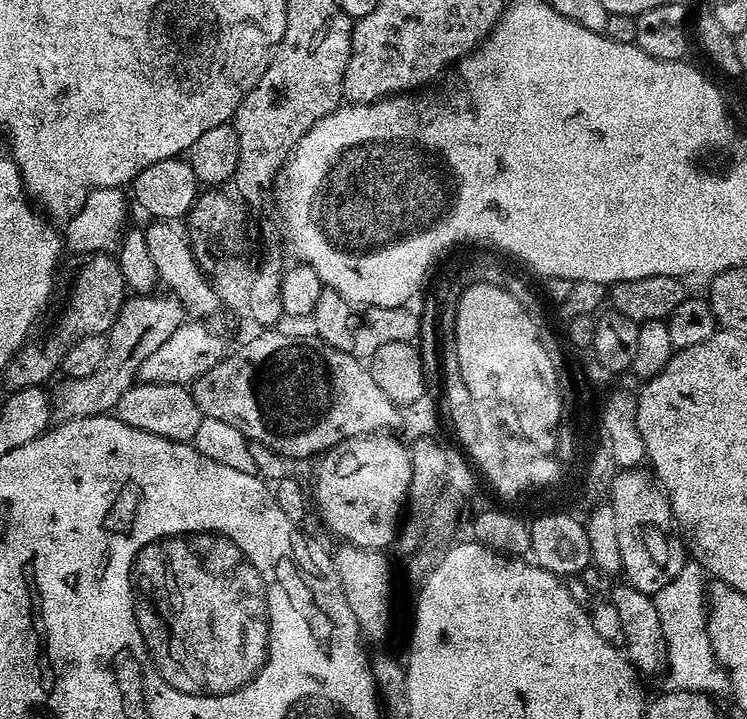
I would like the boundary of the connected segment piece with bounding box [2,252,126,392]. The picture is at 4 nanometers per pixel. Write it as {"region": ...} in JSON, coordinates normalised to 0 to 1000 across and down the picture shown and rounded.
{"region":[[[115,350],[88,367],[84,369],[87,381],[102,385],[92,392],[87,406],[74,408],[72,421],[63,435],[64,452],[59,458],[55,455],[47,466],[33,473],[19,498],[13,498],[3,519],[11,542],[21,545],[32,538],[63,535],[63,529],[70,522],[76,522],[88,487],[94,487],[99,476],[116,467],[143,465],[158,442],[158,431],[169,416],[169,399],[157,357],[142,350]]]}

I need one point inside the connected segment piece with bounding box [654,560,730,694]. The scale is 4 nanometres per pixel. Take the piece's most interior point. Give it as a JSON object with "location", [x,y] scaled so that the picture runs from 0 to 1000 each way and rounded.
{"location":[913,840]}

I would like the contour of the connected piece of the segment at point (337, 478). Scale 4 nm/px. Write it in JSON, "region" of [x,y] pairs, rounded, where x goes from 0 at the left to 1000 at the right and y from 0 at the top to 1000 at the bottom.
{"region":[[[499,604],[497,606],[475,606],[474,609],[469,609],[463,615],[458,615],[454,618],[452,622],[444,624],[443,629],[435,629],[432,630],[431,638],[427,641],[428,645],[428,669],[423,673],[423,687],[426,690],[426,695],[428,698],[428,718],[431,722],[434,722],[434,729],[436,733],[440,734],[442,739],[446,740],[450,745],[456,745],[456,752],[465,754],[467,757],[475,757],[478,762],[501,762],[505,765],[514,765],[518,764],[518,757],[522,755],[522,758],[531,750],[531,744],[537,736],[538,730],[538,719],[535,720],[535,711],[542,711],[544,707],[544,697],[548,694],[548,679],[550,676],[550,654],[552,654],[552,630],[549,627],[548,619],[542,616],[539,618],[535,612],[529,612],[527,608],[525,608],[525,604]]]}

